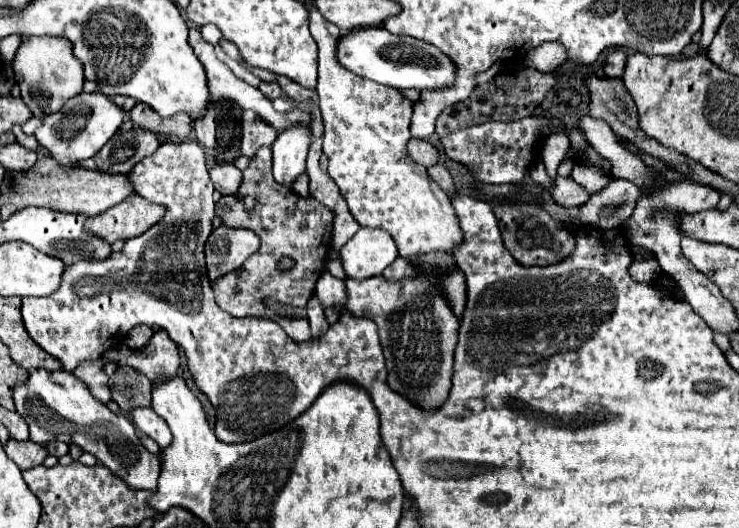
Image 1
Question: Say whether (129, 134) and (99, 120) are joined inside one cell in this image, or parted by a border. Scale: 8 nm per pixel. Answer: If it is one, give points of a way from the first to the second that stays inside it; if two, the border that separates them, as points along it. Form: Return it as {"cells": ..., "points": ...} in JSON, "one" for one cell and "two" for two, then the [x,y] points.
{"cells":"two","points":[[88,159],[94,157],[98,151],[104,148],[104,145],[110,142],[110,139],[118,132],[118,129],[121,129],[122,123],[128,115]]}

